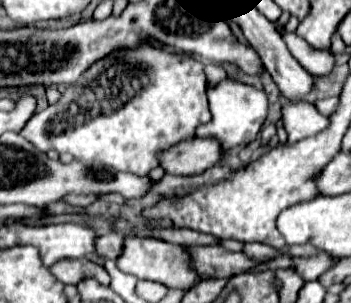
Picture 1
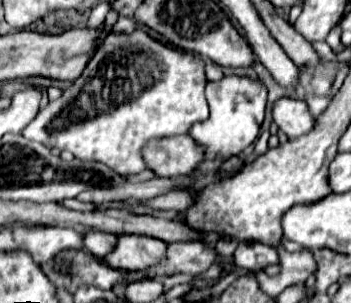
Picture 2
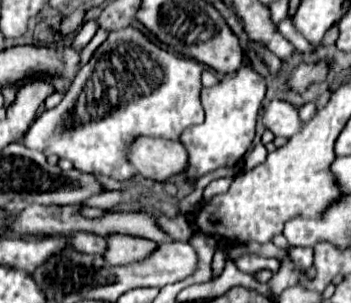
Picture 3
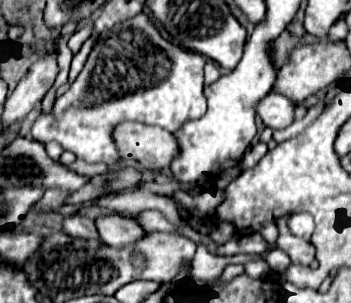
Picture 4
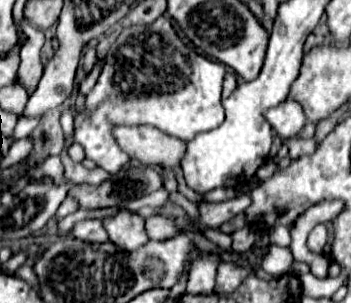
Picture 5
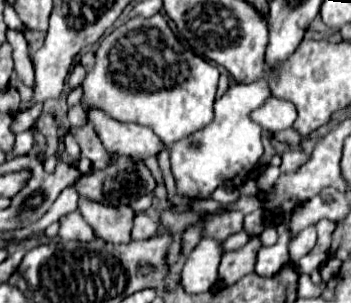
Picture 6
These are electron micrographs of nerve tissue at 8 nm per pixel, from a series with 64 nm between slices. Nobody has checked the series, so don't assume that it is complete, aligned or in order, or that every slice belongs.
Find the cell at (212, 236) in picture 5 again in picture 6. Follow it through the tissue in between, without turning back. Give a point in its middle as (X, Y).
(234, 265)

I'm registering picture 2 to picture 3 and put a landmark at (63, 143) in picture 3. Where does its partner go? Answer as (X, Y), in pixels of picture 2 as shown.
(66, 135)

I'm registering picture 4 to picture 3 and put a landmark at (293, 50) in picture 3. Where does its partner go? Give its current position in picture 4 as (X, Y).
(297, 46)

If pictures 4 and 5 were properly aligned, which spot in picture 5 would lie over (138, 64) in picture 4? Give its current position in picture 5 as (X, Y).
(157, 73)

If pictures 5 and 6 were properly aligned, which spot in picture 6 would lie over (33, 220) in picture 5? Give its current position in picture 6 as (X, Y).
(27, 222)

